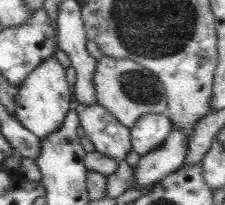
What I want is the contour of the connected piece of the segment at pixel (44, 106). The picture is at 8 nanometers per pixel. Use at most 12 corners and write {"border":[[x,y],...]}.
{"border":[[55,56],[20,90],[18,120],[42,139],[76,107]]}

